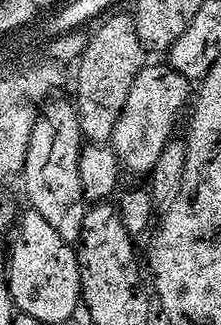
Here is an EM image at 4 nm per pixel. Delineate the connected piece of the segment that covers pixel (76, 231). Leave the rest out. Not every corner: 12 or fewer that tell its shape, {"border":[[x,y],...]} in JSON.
{"border":[[77,108],[37,112],[20,182],[63,241],[81,238]]}

